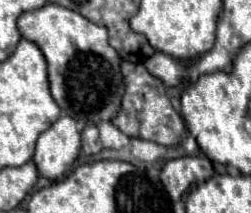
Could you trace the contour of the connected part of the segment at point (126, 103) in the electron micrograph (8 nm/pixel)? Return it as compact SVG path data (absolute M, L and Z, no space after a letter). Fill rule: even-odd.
M123 62L121 72L123 72L123 80L125 80L125 96L121 102L119 116L113 120L113 124L131 138L151 140L151 142L157 142L167 148L181 144L187 130L185 130L183 118L179 116L179 112L175 112L175 108L171 106L171 102L165 94L165 84L159 78L151 76L143 64Z

